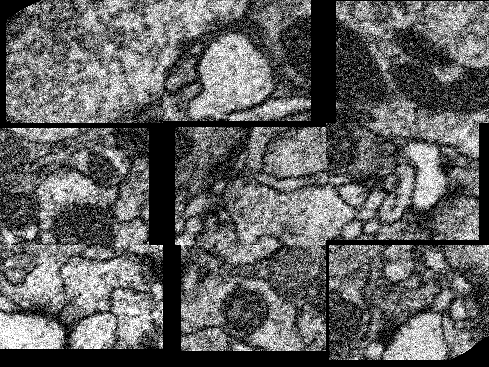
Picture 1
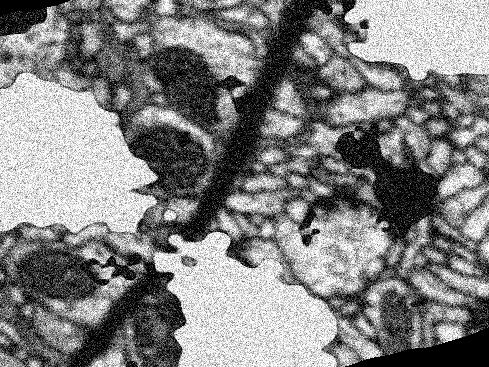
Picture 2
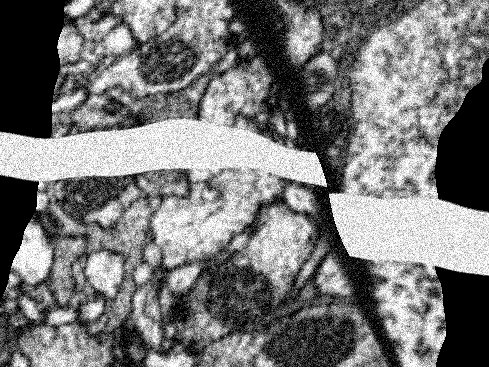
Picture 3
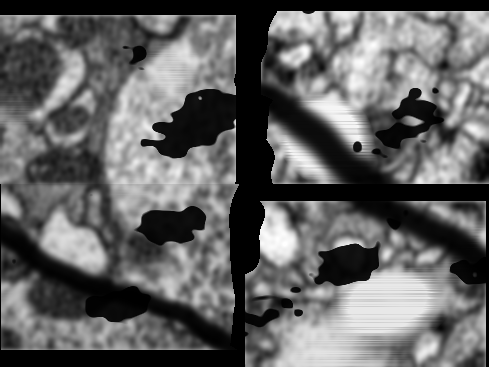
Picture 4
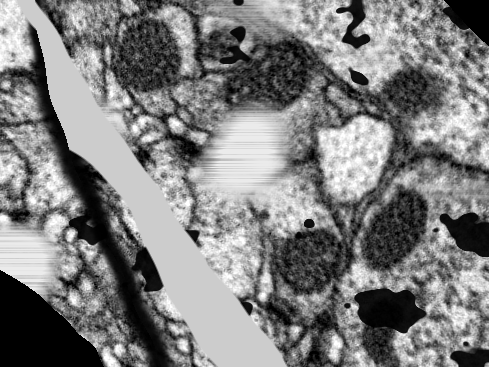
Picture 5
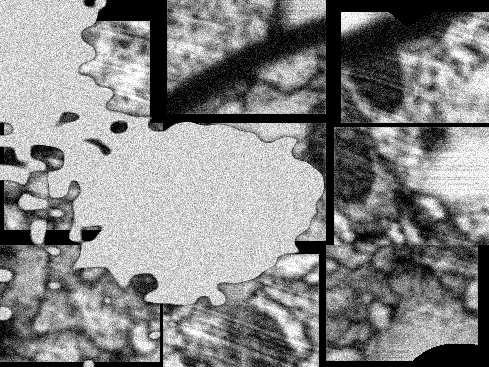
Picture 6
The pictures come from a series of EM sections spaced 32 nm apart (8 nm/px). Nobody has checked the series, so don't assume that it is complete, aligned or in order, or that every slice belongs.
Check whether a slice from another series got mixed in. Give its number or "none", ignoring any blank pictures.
2

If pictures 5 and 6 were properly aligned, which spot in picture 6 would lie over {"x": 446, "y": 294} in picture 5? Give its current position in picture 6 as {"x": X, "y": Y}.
{"x": 457, "y": 72}

